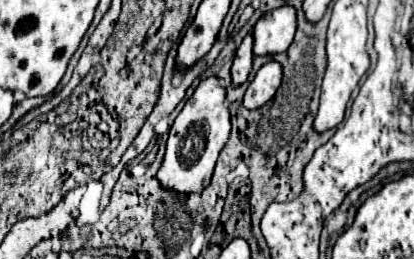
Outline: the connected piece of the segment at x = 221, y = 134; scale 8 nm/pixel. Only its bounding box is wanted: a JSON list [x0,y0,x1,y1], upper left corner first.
[157,75,231,193]

